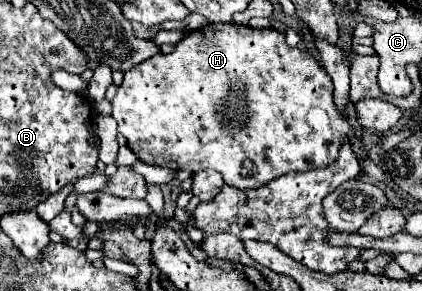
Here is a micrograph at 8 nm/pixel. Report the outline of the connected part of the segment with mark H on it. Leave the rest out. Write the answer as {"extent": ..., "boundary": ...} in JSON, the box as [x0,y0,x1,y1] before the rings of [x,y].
{"extent":[112,24,350,188],"boundary":[[[208,24],[204,28],[198,28],[194,32],[188,32],[174,48],[172,54],[156,54],[154,58],[134,66],[132,70],[124,72],[124,80],[118,86],[116,96],[112,98],[112,118],[118,122],[118,132],[128,140],[128,148],[134,152],[134,156],[140,162],[164,166],[174,172],[186,170],[190,174],[196,174],[200,170],[216,170],[222,174],[224,184],[234,188],[258,188],[278,176],[284,176],[288,172],[302,172],[312,170],[314,166],[328,166],[338,156],[338,148],[342,140],[346,140],[346,134],[350,132],[350,124],[338,114],[334,100],[332,100],[332,80],[324,66],[318,64],[314,56],[308,52],[302,52],[298,48],[290,48],[284,42],[284,34],[274,28],[252,28],[246,24]]]}

